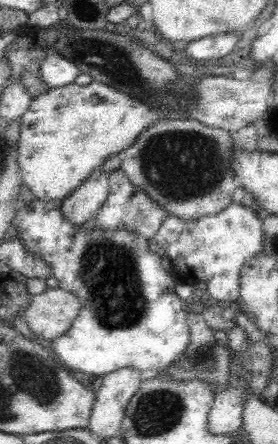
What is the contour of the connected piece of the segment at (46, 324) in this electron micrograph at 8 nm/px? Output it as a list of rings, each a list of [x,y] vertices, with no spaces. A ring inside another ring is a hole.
[[[47,289],[42,294],[30,296],[22,317],[37,338],[52,344],[70,329],[80,310],[79,294]]]

